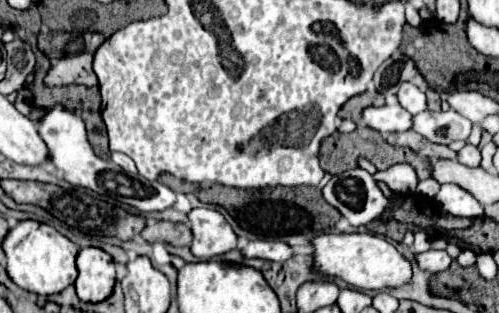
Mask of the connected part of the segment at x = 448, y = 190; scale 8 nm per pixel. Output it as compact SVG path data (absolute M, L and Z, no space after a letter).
M443 184L435 200L439 202L441 210L451 216L479 218L483 214L483 206L475 200L475 196L471 192L465 192L457 184Z

